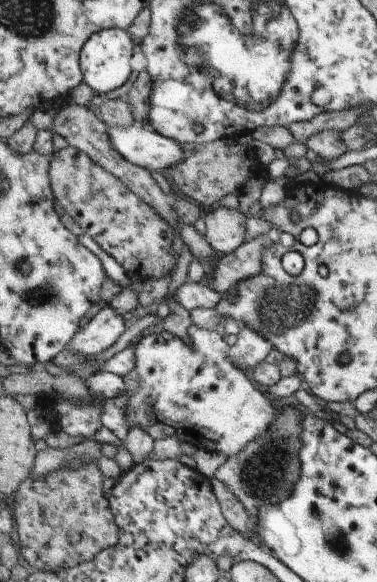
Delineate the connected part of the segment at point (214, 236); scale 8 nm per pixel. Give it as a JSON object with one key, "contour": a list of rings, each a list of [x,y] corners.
{"contour":[[[216,206],[206,210],[204,218],[207,241],[218,254],[230,254],[245,243],[248,218],[239,209]]]}

